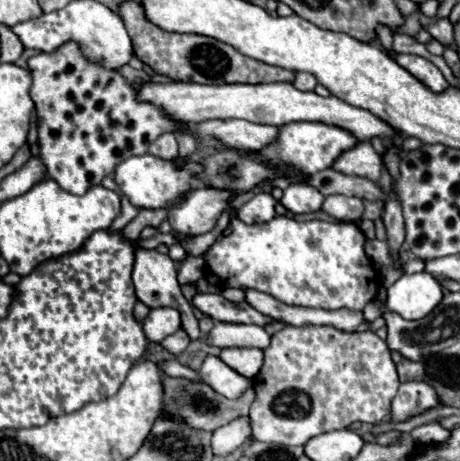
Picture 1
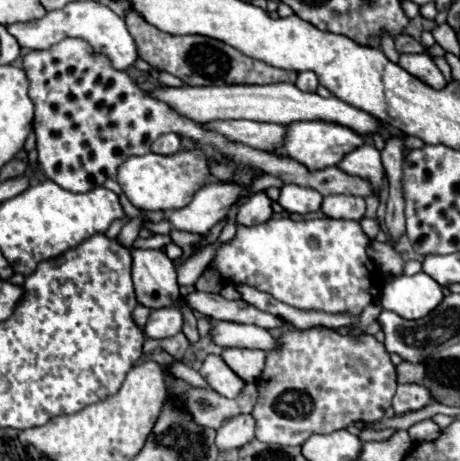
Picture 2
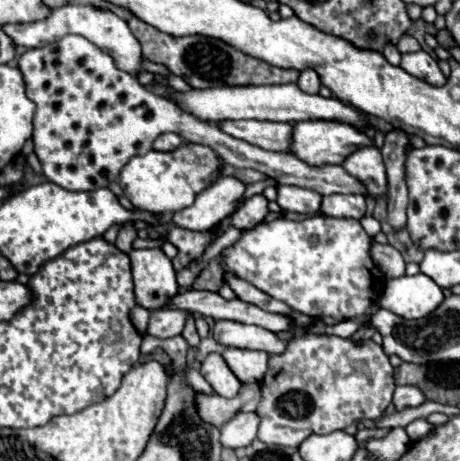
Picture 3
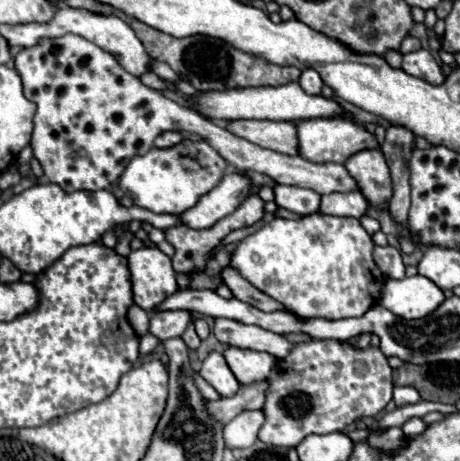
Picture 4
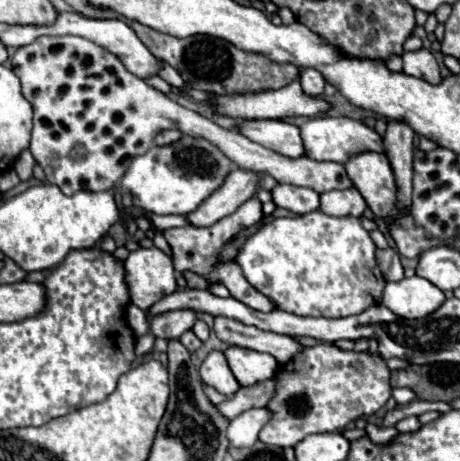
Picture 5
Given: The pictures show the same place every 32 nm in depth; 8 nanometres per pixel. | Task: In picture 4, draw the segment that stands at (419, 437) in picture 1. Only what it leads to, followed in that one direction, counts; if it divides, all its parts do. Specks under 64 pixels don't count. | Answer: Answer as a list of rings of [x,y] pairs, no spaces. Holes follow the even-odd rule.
[[[410,418],[402,424],[402,430],[404,430],[406,436],[416,436],[416,434],[424,432],[424,428],[426,428],[426,424],[420,418]]]

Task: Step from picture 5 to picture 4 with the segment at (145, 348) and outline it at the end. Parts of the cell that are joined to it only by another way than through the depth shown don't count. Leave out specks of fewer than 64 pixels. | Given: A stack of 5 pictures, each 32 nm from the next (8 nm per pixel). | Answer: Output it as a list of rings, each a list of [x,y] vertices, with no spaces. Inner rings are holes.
[[[148,333],[140,337],[139,354],[147,355],[153,352],[155,346],[160,342],[154,335]]]

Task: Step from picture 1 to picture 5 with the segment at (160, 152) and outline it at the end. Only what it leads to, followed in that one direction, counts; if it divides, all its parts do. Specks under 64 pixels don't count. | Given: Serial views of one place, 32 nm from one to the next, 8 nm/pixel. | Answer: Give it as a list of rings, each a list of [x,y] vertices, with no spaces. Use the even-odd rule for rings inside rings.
[[[162,130],[162,132],[156,136],[156,144],[160,144],[160,146],[172,144],[172,142],[176,142],[180,136],[182,136],[180,130]]]

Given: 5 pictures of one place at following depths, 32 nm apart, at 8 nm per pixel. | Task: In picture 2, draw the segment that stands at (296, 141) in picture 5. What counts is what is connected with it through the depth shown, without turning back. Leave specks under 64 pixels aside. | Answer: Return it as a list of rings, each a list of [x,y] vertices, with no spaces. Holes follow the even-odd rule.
[[[218,120],[204,124],[210,130],[224,134],[234,142],[248,144],[260,150],[276,150],[284,144],[286,126],[282,124],[264,124],[254,120]]]

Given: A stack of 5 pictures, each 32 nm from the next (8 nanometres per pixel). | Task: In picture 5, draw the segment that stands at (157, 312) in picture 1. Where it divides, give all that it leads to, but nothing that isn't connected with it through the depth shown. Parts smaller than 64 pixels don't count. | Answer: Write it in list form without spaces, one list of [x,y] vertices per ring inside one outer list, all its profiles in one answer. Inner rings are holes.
[[[174,310],[174,312],[164,312],[160,316],[150,318],[150,332],[158,338],[168,338],[176,340],[180,338],[186,330],[194,326],[198,320],[198,314],[192,310]]]

